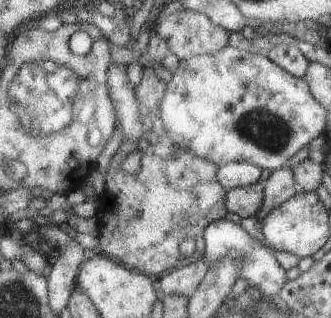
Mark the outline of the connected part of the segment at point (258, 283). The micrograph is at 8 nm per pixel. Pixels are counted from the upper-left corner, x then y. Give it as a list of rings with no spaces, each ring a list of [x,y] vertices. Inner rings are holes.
[[[228,218],[219,219],[207,225],[204,231],[204,253],[202,257],[205,258],[207,269],[211,269],[215,263],[219,263],[225,257],[239,261],[239,269],[241,269],[239,278],[245,279],[250,288],[258,290],[263,296],[271,299],[277,299],[279,291],[288,281],[286,272],[277,263],[277,259],[273,257],[273,253],[265,247],[265,244],[251,237],[241,225],[237,225]]]

